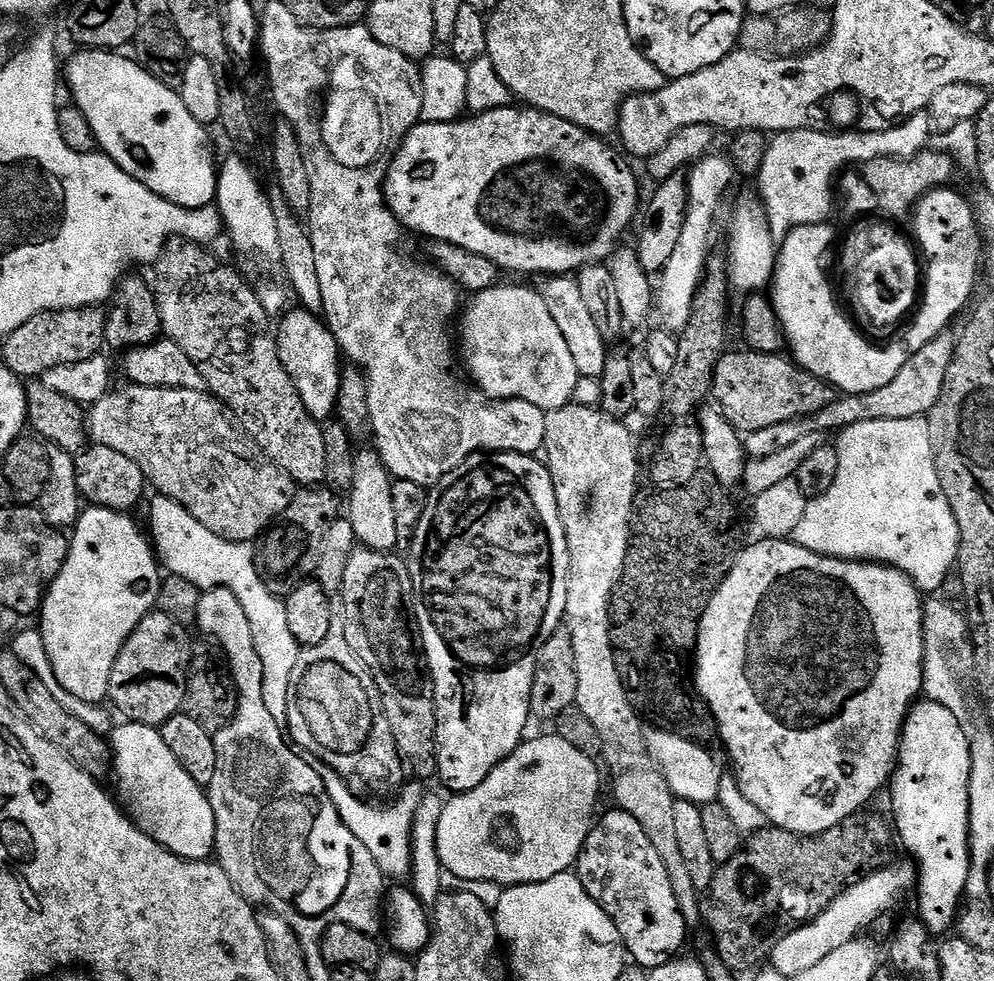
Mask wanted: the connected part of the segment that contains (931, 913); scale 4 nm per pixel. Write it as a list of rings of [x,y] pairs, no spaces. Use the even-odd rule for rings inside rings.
[[[921,699],[913,704],[911,712],[904,720],[904,732],[900,736],[900,754],[896,762],[896,771],[890,781],[890,792],[892,788],[892,812],[896,815],[896,824],[894,820],[894,832],[902,843],[908,847],[907,855],[914,859],[914,863],[918,869],[918,893],[920,892],[920,912],[918,918],[929,933],[944,932],[947,928],[951,929],[958,919],[958,913],[961,911],[962,903],[960,899],[965,899],[967,890],[967,878],[970,876],[971,868],[971,842],[969,840],[970,818],[968,817],[968,807],[970,806],[970,798],[968,797],[968,783],[971,774],[971,747],[968,744],[967,736],[963,732],[962,726],[950,710],[946,710],[945,706],[939,705],[938,702]]]

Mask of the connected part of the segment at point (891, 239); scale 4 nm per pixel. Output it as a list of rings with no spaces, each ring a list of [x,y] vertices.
[[[860,218],[854,224],[840,252],[844,292],[848,295],[847,307],[855,323],[865,333],[888,332],[899,320],[907,321],[917,307],[918,293],[922,288],[922,264],[916,261],[913,241],[908,241],[895,228],[895,223],[877,218]]]

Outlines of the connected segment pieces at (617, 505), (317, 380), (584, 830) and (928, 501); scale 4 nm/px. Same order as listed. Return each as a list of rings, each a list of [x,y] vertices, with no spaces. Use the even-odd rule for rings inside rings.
[[[573,402],[546,412],[544,417],[546,438],[542,456],[554,482],[558,514],[566,530],[570,554],[564,619],[566,631],[574,642],[574,666],[578,674],[575,707],[590,718],[598,730],[598,738],[602,738],[602,760],[608,763],[608,772],[612,775],[615,803],[626,814],[638,818],[642,830],[646,830],[646,838],[658,850],[658,858],[662,858],[662,866],[670,874],[670,886],[674,886],[674,898],[678,898],[685,920],[699,921],[702,896],[694,882],[690,882],[674,827],[677,799],[650,754],[645,725],[628,700],[628,691],[615,662],[616,654],[612,651],[611,596],[623,572],[620,563],[624,557],[625,520],[634,512],[632,503],[636,500],[636,479],[640,476],[636,440],[624,420],[606,415],[599,407],[578,406]]]
[[[296,306],[279,317],[275,334],[282,366],[286,366],[306,410],[321,422],[333,419],[340,403],[342,353],[327,323],[317,313]]]
[[[555,734],[540,736],[537,740],[525,739],[484,781],[478,786],[474,786],[474,790],[453,795],[451,797],[452,801],[449,799],[445,803],[437,832],[437,852],[443,870],[451,872],[462,880],[481,880],[482,882],[492,882],[501,886],[511,886],[513,884],[546,882],[558,874],[575,869],[576,859],[579,858],[582,846],[586,842],[586,838],[598,816],[596,799],[600,796],[600,772],[596,769],[596,763],[597,761],[593,757],[582,754],[582,750],[570,746],[570,742],[566,742],[562,737]]]
[[[925,416],[852,423],[839,433],[837,439],[838,478],[834,478],[834,486],[830,486],[826,494],[809,499],[806,514],[802,514],[802,522],[798,522],[798,530],[791,534],[794,543],[814,554],[865,562],[895,561],[892,559],[899,548],[904,552],[920,547],[928,552],[955,554],[960,548],[958,522],[950,502],[946,502],[942,482],[938,482]]]

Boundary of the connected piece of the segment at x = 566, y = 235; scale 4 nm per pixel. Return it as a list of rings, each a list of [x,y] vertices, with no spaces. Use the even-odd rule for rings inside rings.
[[[509,106],[472,114],[449,124],[421,122],[409,130],[408,137],[400,143],[396,157],[392,159],[388,177],[384,179],[384,199],[388,202],[389,210],[405,229],[413,228],[414,231],[429,236],[429,241],[432,242],[453,244],[462,250],[470,250],[470,254],[482,254],[482,258],[490,258],[490,262],[494,262],[505,273],[545,272],[543,275],[548,278],[575,274],[589,264],[603,265],[611,257],[623,241],[620,239],[627,234],[632,219],[633,224],[637,219],[638,209],[642,204],[640,184],[636,181],[631,166],[627,164],[629,161],[619,160],[615,150],[604,140],[607,139],[601,138],[597,133],[588,132],[582,126],[574,126],[574,122],[566,122],[562,118],[527,106]]]

